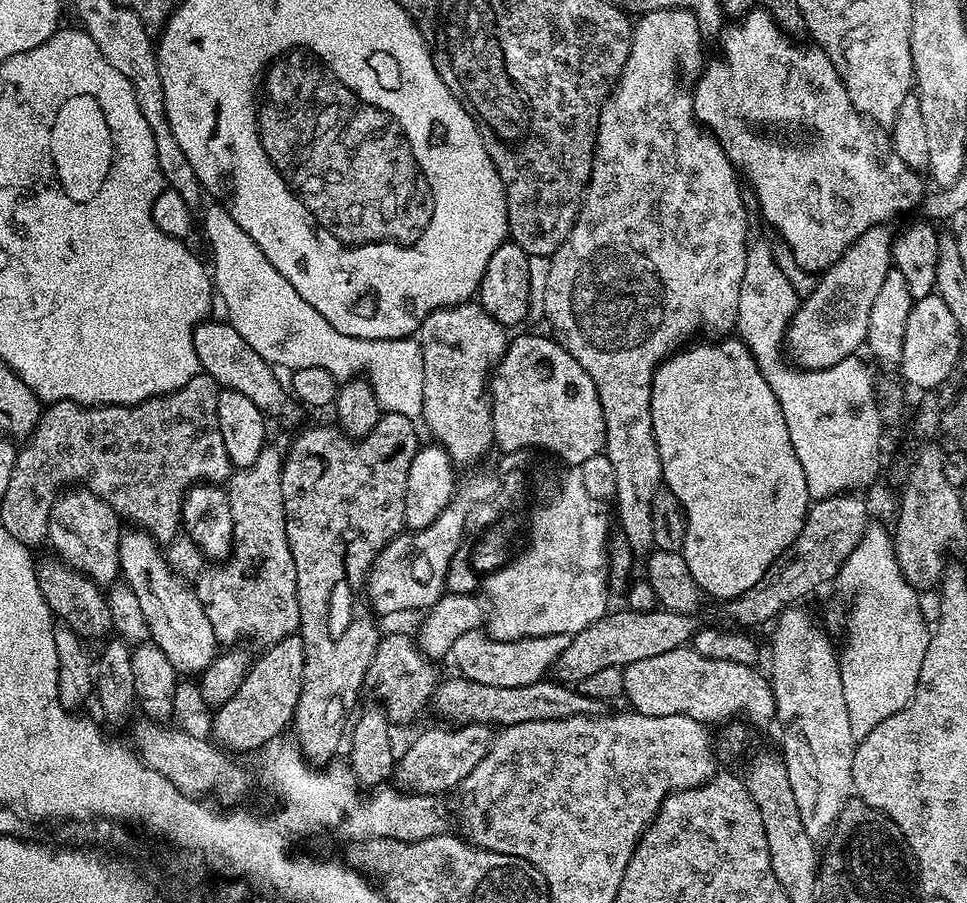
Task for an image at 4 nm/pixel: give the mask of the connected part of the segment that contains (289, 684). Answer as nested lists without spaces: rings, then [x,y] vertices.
[[[293,634],[282,638],[277,644],[269,644],[259,657],[253,659],[248,677],[238,686],[238,694],[220,708],[215,709],[212,732],[217,745],[236,754],[247,754],[258,749],[264,742],[277,739],[283,728],[292,722],[298,706],[298,694],[302,688],[304,665],[304,641]]]

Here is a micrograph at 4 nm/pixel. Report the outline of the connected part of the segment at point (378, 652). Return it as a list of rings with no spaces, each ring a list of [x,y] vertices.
[[[392,632],[384,636],[372,650],[372,661],[368,667],[367,691],[377,696],[377,701],[393,700],[400,704],[400,716],[404,720],[411,718],[415,712],[420,712],[431,701],[432,693],[436,690],[438,675],[437,665],[420,651],[419,644],[411,635],[404,632]]]

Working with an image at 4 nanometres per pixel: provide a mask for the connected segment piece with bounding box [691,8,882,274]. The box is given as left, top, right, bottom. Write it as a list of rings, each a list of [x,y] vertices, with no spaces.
[[[753,8],[751,12],[745,12],[743,16],[732,22],[720,40],[724,60],[709,59],[703,65],[699,75],[695,77],[695,80],[697,79],[696,88],[691,89],[692,113],[696,115],[697,121],[724,147],[728,161],[746,181],[747,187],[749,184],[756,191],[756,200],[760,203],[761,214],[776,227],[777,234],[788,243],[788,248],[792,251],[797,266],[813,274],[819,274],[825,268],[830,267],[852,245],[848,240],[848,168],[856,168],[856,156],[872,156],[872,148],[882,148],[882,144],[875,136],[877,133],[873,125],[860,115],[854,102],[850,102],[850,94],[846,94],[846,86],[838,70],[834,70],[828,55],[821,48],[815,46],[807,48],[806,45],[795,44],[792,40],[795,39],[776,23],[775,18],[765,8]]]

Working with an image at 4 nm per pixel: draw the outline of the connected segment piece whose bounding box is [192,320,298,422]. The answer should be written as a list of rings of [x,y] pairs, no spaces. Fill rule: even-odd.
[[[224,320],[210,321],[200,321],[192,332],[192,342],[201,369],[212,376],[220,387],[245,395],[265,415],[289,415],[290,421],[296,421],[298,416],[288,405],[290,398],[287,389],[285,385],[283,388],[278,380],[273,365],[268,364],[256,350],[251,349],[250,344],[238,334],[238,330],[234,330],[232,324]]]

